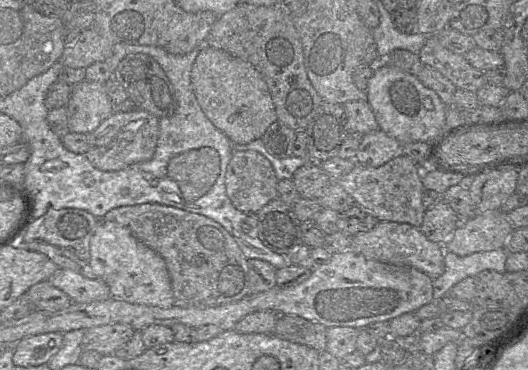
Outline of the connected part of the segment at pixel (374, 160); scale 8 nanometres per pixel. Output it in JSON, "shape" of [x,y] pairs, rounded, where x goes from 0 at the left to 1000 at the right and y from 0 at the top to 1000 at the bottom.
{"shape":[[[716,349],[686,368],[672,438],[693,451],[720,451],[759,414],[759,389]]]}

